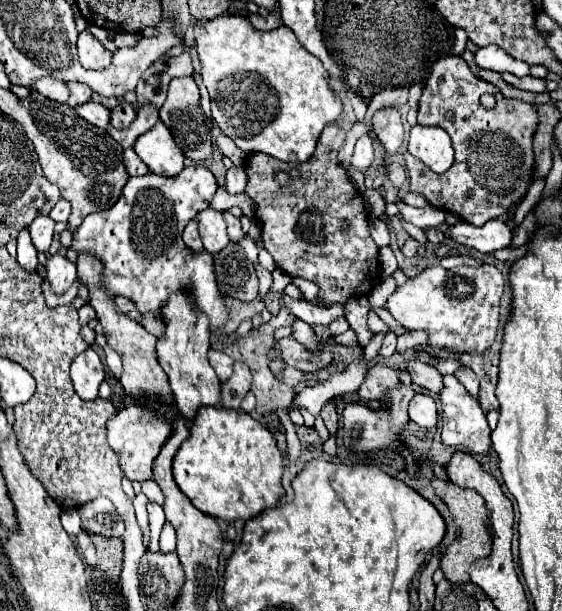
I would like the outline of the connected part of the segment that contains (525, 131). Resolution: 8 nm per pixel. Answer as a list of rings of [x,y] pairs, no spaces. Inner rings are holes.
[[[448,56],[432,66],[418,106],[418,124],[444,126],[456,150],[454,166],[444,174],[428,172],[422,161],[408,152],[404,154],[410,190],[422,194],[432,206],[446,212],[450,210],[462,220],[482,226],[504,214],[526,194],[534,166],[532,136],[538,124],[538,114],[530,104],[520,100],[516,100],[514,106],[496,86],[474,76],[460,56]],[[482,94],[492,94],[496,106],[490,110],[484,108],[480,104]]]

